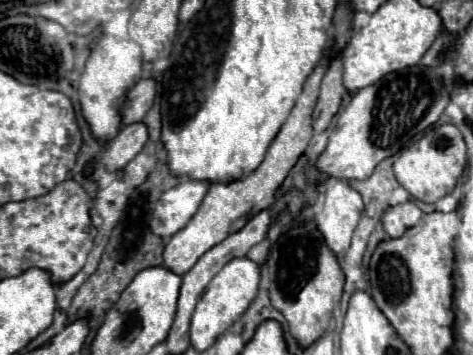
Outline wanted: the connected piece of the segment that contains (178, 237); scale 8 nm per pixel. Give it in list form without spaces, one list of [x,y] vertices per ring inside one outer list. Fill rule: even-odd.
[[[323,58],[317,64],[317,68],[313,70],[313,74],[307,78],[295,108],[291,110],[287,122],[283,124],[283,128],[277,134],[277,138],[273,140],[273,144],[269,146],[267,156],[261,162],[261,166],[251,176],[247,176],[243,180],[209,186],[209,192],[207,192],[205,200],[201,202],[197,214],[189,220],[189,224],[183,230],[179,230],[175,236],[171,236],[165,242],[165,248],[163,248],[163,266],[165,268],[175,272],[177,276],[185,276],[185,272],[189,272],[195,266],[195,262],[209,248],[213,248],[215,244],[225,240],[229,234],[239,232],[257,212],[263,212],[263,210],[273,206],[277,190],[281,188],[281,184],[285,182],[285,178],[289,176],[289,172],[297,164],[297,160],[303,156],[303,152],[305,152],[305,148],[307,148],[307,144],[313,136],[311,112],[313,112],[317,96],[319,96],[319,86],[321,86],[321,78],[325,74],[325,68],[327,68],[327,58]]]

